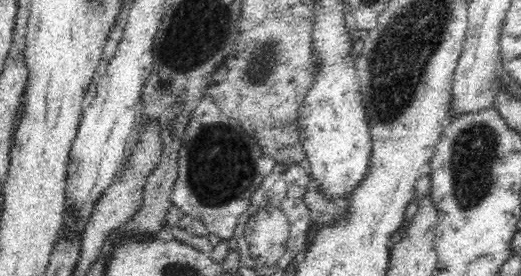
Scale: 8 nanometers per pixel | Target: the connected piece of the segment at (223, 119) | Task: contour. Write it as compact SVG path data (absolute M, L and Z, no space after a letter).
M207 94L201 97L199 106L193 110L191 120L185 125L183 144L178 154L178 176L172 192L172 204L178 206L186 216L201 220L214 240L229 240L234 236L239 216L250 205L252 194L275 166L275 159L264 154L255 138L237 120L228 118L221 112L213 97Z

